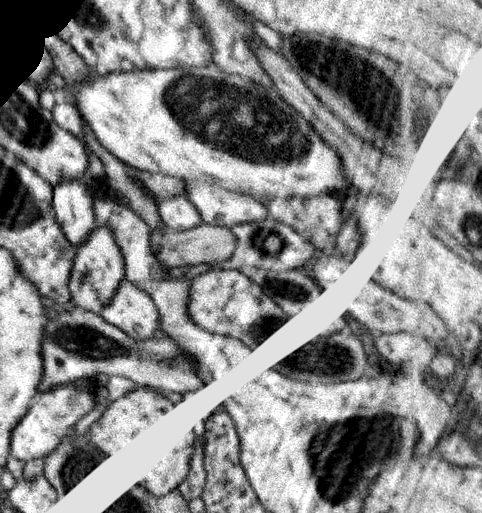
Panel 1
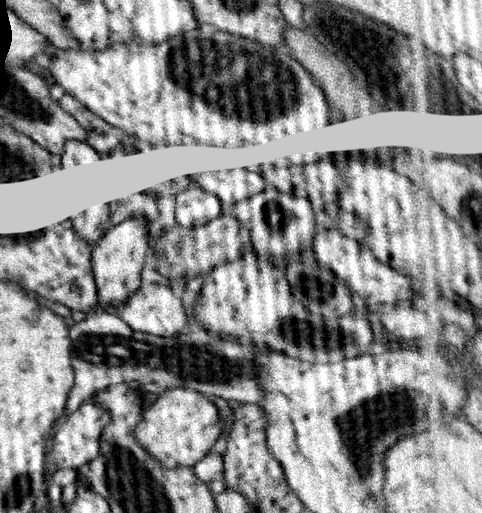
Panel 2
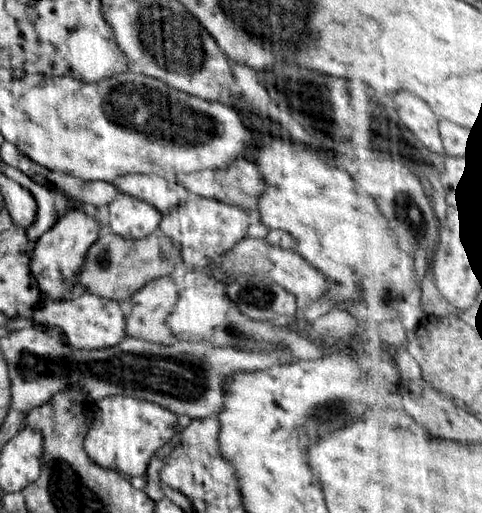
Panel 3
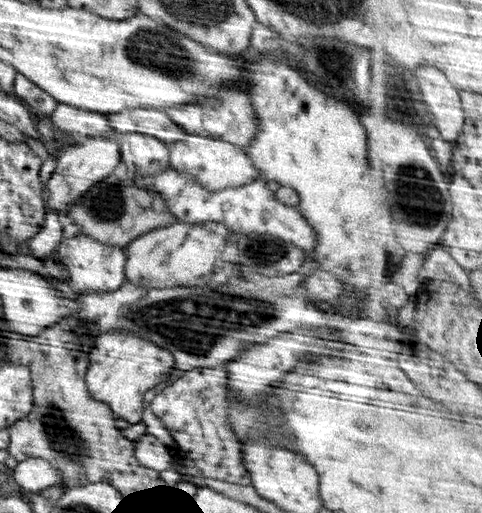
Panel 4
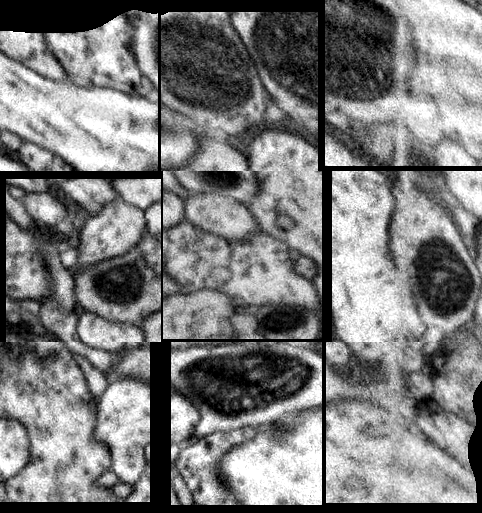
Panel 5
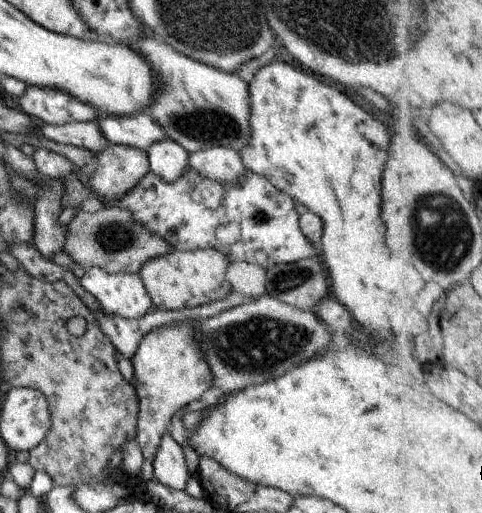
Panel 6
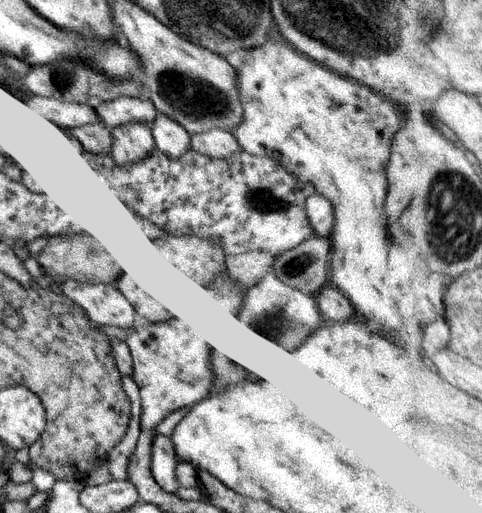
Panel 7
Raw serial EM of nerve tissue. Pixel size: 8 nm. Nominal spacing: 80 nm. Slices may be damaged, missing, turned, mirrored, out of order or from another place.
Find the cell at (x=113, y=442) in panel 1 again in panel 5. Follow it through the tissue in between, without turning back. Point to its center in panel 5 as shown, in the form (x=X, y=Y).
(x=129, y=415)

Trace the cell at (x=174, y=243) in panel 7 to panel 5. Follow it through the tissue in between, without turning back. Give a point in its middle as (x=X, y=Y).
(x=194, y=322)

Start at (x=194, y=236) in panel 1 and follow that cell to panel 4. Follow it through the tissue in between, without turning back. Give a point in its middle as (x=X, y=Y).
(x=114, y=211)

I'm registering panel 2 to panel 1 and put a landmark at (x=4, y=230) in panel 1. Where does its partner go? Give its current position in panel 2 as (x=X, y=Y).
(x=25, y=252)

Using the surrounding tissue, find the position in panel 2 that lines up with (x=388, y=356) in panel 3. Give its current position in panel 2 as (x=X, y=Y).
(x=446, y=356)

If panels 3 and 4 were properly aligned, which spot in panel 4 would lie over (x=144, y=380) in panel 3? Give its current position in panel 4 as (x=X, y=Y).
(x=145, y=325)

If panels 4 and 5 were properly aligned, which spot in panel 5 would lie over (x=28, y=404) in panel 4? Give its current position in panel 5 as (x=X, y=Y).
(x=30, y=460)

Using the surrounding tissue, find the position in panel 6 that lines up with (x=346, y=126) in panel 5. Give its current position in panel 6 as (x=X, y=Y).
(x=350, y=84)

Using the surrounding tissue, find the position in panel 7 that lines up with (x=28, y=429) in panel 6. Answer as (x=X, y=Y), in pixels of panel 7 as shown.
(x=25, y=432)

